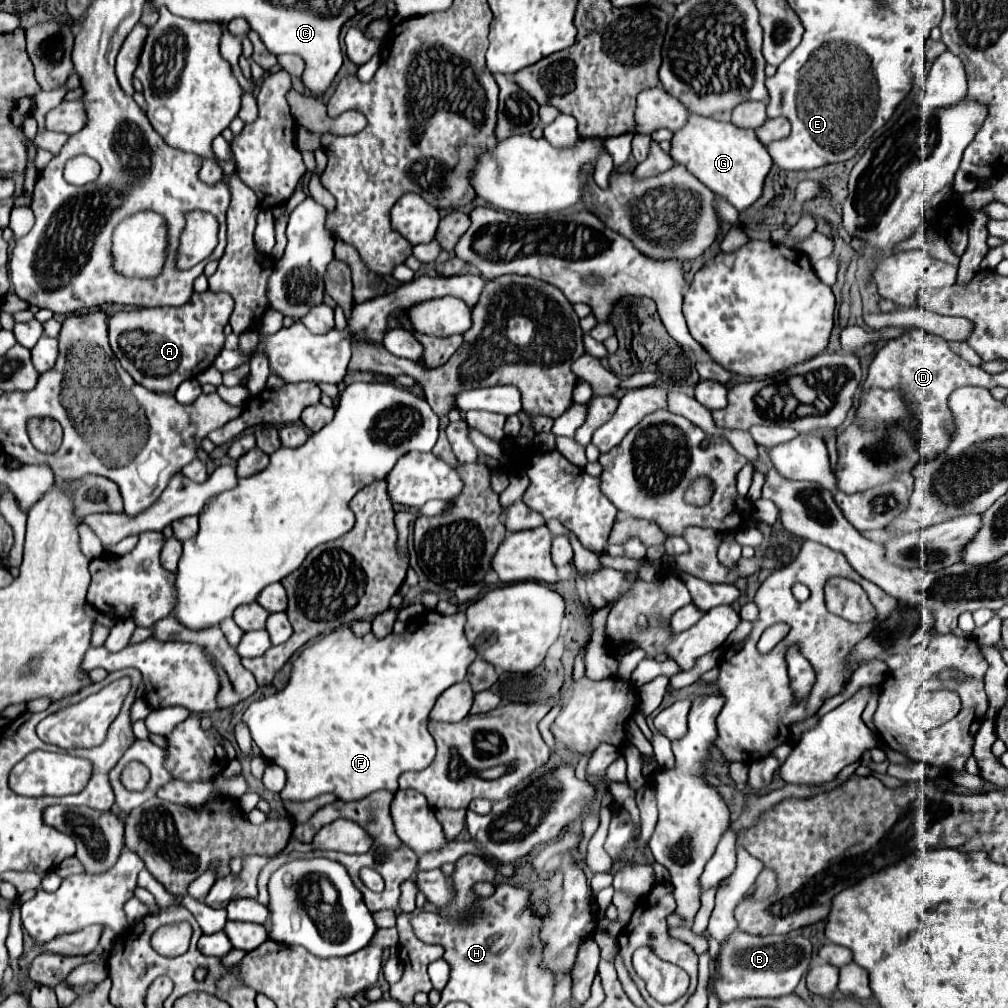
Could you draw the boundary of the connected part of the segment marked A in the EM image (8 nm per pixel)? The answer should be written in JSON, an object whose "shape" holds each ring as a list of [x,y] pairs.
{"shape":[[[193,293],[193,299],[185,307],[143,307],[131,311],[117,311],[109,317],[109,341],[115,357],[121,361],[123,369],[145,389],[155,393],[175,393],[185,379],[193,379],[203,369],[213,365],[213,359],[223,351],[225,333],[223,327],[233,311],[233,297],[229,293]]]}

